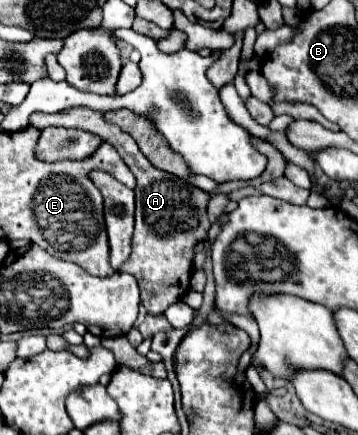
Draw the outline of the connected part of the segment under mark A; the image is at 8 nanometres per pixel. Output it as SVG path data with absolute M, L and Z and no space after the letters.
M69 108L59 114L31 114L29 124L35 128L45 126L65 126L65 128L81 128L93 134L99 134L103 140L113 144L129 170L137 178L135 186L135 232L133 232L133 252L129 260L121 266L121 272L127 272L137 278L141 288L141 304L145 310L153 316L159 316L165 312L167 306L181 300L189 290L189 280L193 274L193 258L195 258L195 246L199 242L207 240L207 230L211 226L207 218L207 204L211 200L211 194L185 184L181 186L179 176L171 176L169 172L159 172L151 166L151 162L145 160L145 156L139 152L135 140L115 128L113 124L107 124L103 116L89 108Z

